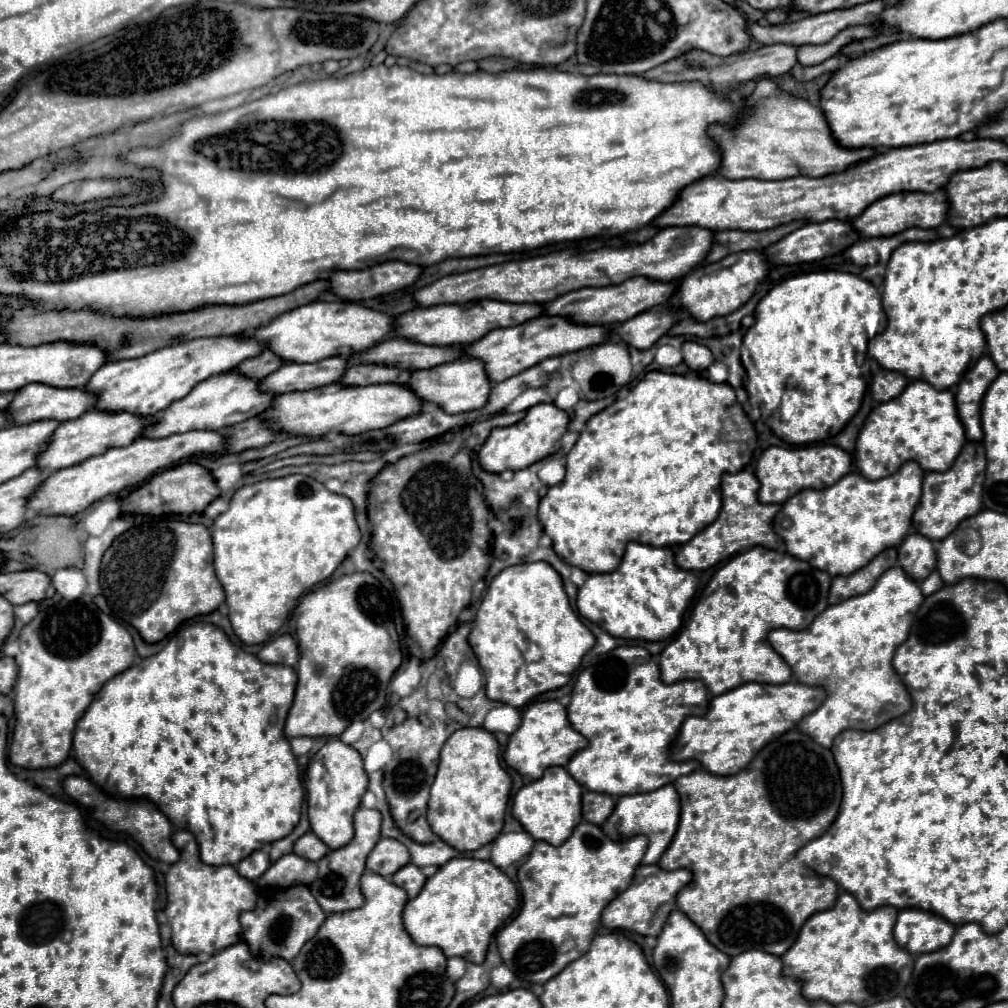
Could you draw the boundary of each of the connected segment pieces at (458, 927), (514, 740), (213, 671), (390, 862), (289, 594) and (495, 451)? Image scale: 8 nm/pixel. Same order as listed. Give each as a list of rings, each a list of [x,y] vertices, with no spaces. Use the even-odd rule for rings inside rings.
[[[456,857],[426,879],[418,897],[404,907],[404,927],[418,945],[436,945],[446,957],[464,957],[482,963],[496,933],[518,905],[518,889],[512,879],[490,861]]]
[[[534,701],[522,713],[522,723],[516,733],[512,733],[504,759],[518,773],[528,775],[530,779],[540,779],[544,769],[552,765],[566,765],[570,757],[586,745],[588,739],[570,725],[566,709],[560,701]]]
[[[192,623],[192,625],[180,627],[160,653],[142,659],[138,665],[132,665],[130,669],[112,677],[104,685],[104,689],[100,689],[100,693],[90,703],[82,719],[76,723],[74,757],[90,773],[92,781],[98,787],[102,787],[106,793],[122,799],[144,797],[152,801],[170,819],[174,829],[190,831],[200,845],[200,857],[206,865],[236,865],[244,857],[248,857],[248,853],[262,849],[266,843],[284,839],[300,821],[304,789],[300,783],[296,757],[290,749],[288,737],[284,735],[284,721],[292,705],[294,689],[296,689],[296,671],[292,667],[280,665],[280,663],[274,663],[274,665],[262,663],[256,655],[250,655],[242,651],[238,645],[234,645],[220,627],[212,623]],[[272,715],[276,715],[276,723],[272,723],[272,729],[268,729]]]
[[[380,839],[372,853],[368,855],[366,869],[372,873],[378,873],[382,877],[390,877],[396,873],[396,869],[404,867],[410,863],[410,853],[408,849],[396,841],[396,839]]]
[[[288,475],[288,477],[282,477],[282,479],[264,479],[264,481],[258,481],[254,485],[246,485],[242,489],[238,489],[230,501],[230,507],[228,511],[224,511],[222,515],[216,517],[215,520],[206,518],[212,521],[211,525],[205,525],[210,530],[213,541],[213,565],[216,569],[216,577],[218,581],[222,583],[224,591],[226,591],[226,603],[230,607],[230,623],[234,627],[234,633],[248,645],[254,645],[254,643],[264,643],[268,641],[284,623],[284,619],[288,617],[288,613],[296,607],[298,603],[298,597],[308,591],[310,587],[326,581],[334,569],[342,563],[342,559],[348,555],[348,551],[352,551],[358,543],[360,543],[360,529],[356,525],[356,519],[354,519],[354,505],[348,497],[344,495],[338,495],[338,493],[332,493],[328,491],[322,483],[318,483],[316,479],[312,477],[306,477],[306,475]]]
[[[538,403],[526,411],[526,417],[522,421],[518,421],[510,427],[492,429],[490,437],[486,439],[486,443],[482,445],[482,449],[478,453],[480,465],[490,473],[502,473],[506,469],[512,469],[512,471],[526,469],[532,463],[536,463],[548,455],[554,455],[560,449],[558,441],[566,433],[566,427],[568,427],[566,411],[558,409],[554,403]]]

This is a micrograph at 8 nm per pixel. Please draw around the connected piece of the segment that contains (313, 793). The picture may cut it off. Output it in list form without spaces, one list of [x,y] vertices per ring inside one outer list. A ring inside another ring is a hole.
[[[340,739],[328,741],[312,759],[306,771],[308,819],[310,829],[330,847],[340,849],[354,837],[352,815],[360,807],[360,799],[368,789],[368,775],[362,767],[360,753]]]

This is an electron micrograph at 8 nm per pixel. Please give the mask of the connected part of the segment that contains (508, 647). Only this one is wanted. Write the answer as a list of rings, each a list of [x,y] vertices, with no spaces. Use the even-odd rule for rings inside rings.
[[[536,561],[512,565],[494,577],[468,643],[486,677],[486,695],[522,709],[534,697],[566,685],[596,637],[570,607],[562,577],[546,561]]]

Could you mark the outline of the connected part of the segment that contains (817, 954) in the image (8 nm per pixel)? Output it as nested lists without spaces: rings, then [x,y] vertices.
[[[846,891],[840,893],[840,897],[832,909],[814,913],[802,925],[796,943],[782,957],[784,975],[790,975],[790,977],[804,981],[804,985],[802,985],[804,997],[822,999],[822,1001],[828,1001],[832,1005],[840,1005],[846,1001],[856,1003],[860,1007],[874,1005],[876,1001],[880,1001],[880,991],[882,991],[882,1001],[888,997],[900,995],[904,991],[904,985],[908,983],[908,977],[912,977],[914,955],[908,953],[906,949],[902,949],[892,935],[896,917],[898,917],[896,907],[878,907],[878,909],[866,911],[858,905],[854,895],[850,895]]]

